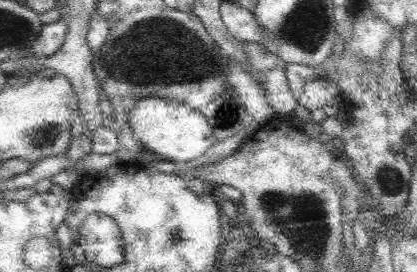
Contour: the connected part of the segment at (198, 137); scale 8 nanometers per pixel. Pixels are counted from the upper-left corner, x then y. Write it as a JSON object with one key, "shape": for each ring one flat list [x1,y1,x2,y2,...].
{"shape":[[142,98,137,100,129,113,129,123,132,136,139,139,143,148,153,153,157,158,165,160,199,159,217,140,213,135,207,117,199,109,191,109,184,102,159,98]]}

